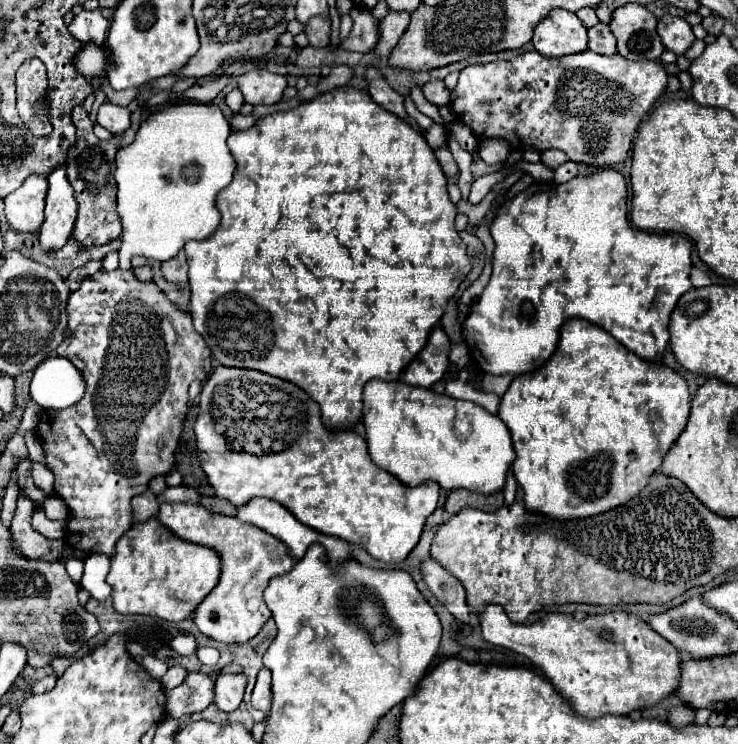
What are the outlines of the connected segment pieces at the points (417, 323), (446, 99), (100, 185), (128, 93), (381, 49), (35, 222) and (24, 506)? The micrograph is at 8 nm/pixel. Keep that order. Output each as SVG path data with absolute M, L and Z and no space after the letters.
M336 87L300 103L292 111L266 115L250 129L230 133L228 147L238 167L232 183L218 193L218 209L222 213L220 227L206 241L190 241L184 247L190 265L188 281L192 289L190 313L194 329L206 339L220 365L258 369L292 381L294 385L298 383L300 389L306 389L320 403L322 419L328 427L334 429L336 425L336 429L348 429L362 417L362 389L366 381L374 377L386 381L398 379L398 373L426 345L430 329L440 321L448 299L454 297L464 275L472 269L466 245L454 227L456 205L448 197L446 177L426 137L402 117L372 101L372 97L358 87Z
M432 79L432 81L428 81L428 83L422 87L422 91L424 91L424 95L428 97L428 101L434 103L434 105L438 105L438 107L450 103L450 91L448 91L448 87L444 85L442 79Z
M76 105L72 111L72 121L76 125L76 145L68 153L66 171L68 181L76 191L78 201L78 219L74 227L74 237L86 245L104 245L112 239L118 239L122 233L120 217L116 211L116 189L114 189L114 157L120 149L120 143L112 137L108 141L100 141L92 131L92 121L84 105Z
M105 81L100 85L100 89L106 94L111 103L123 107L127 107L136 98L138 93L138 88L115 91Z
M388 11L388 15L380 21L380 41L374 49L376 55L388 57L390 49L398 43L400 35L410 25L410 13L408 11Z
M30 175L26 181L4 197L6 219L16 231L36 233L44 221L44 197L48 181L44 175Z
M20 495L16 503L16 513L12 519L12 533L18 545L20 553L26 553L26 557L34 559L46 559L46 561L60 561L62 551L66 547L64 539L46 539L32 527L32 513L34 513L34 501L28 495Z

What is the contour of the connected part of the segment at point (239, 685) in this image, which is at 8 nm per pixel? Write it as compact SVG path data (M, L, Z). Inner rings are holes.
M242 673L238 675L218 675L214 681L214 705L226 713L238 709L242 703L246 687L246 677Z

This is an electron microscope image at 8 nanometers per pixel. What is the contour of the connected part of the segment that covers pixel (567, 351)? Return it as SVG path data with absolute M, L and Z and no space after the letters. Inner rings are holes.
M566 319L560 329L560 343L556 347L556 351L552 353L552 357L540 369L522 373L510 383L508 391L502 397L498 417L506 423L506 427L510 429L510 435L512 435L512 443L514 443L514 451L516 451L512 469L514 469L516 481L520 483L520 487L524 491L526 507L532 511L546 513L556 519L580 519L580 517L598 515L606 509L614 509L622 503L630 501L632 497L636 497L648 485L650 475L662 465L662 459L664 459L666 451L670 449L670 445L684 431L688 413L690 413L690 391L688 391L688 383L684 381L684 377L678 371L674 371L662 363L652 363L652 361L640 359L638 355L634 355L626 347L622 347L610 333L592 325L586 319Z

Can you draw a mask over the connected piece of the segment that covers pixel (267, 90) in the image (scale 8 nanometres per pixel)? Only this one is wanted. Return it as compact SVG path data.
M254 69L238 75L236 83L244 95L244 101L250 105L278 103L282 99L282 91L286 89L286 79L266 69Z

